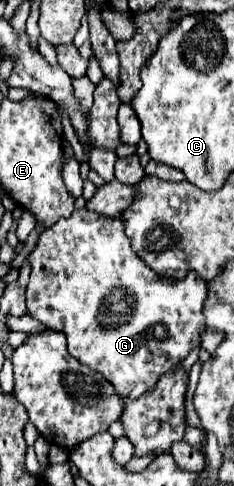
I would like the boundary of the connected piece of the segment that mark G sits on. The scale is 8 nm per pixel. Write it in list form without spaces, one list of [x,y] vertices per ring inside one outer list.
[[[86,207],[76,209],[68,219],[56,221],[40,235],[28,261],[32,267],[26,287],[28,315],[48,329],[64,331],[68,337],[68,353],[90,369],[102,373],[120,397],[140,397],[156,385],[162,373],[174,369],[194,347],[200,345],[200,333],[206,329],[202,315],[206,281],[196,273],[188,273],[186,279],[180,281],[158,277],[132,251],[120,217],[98,215]]]

